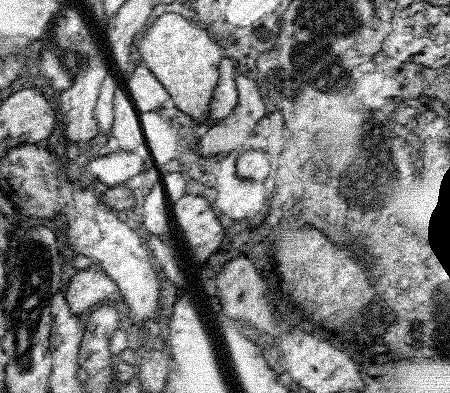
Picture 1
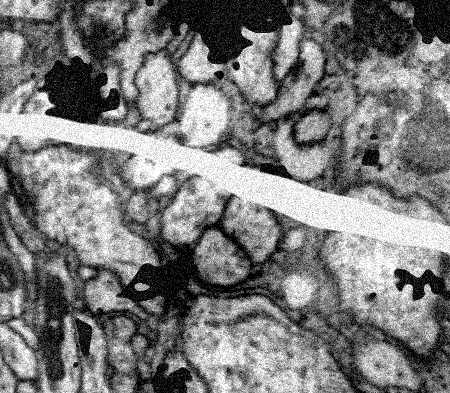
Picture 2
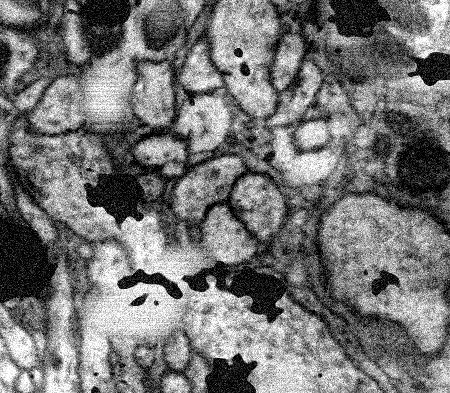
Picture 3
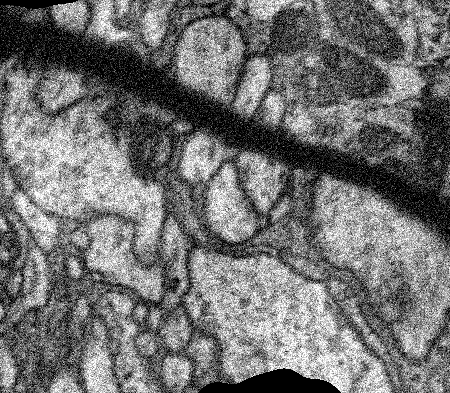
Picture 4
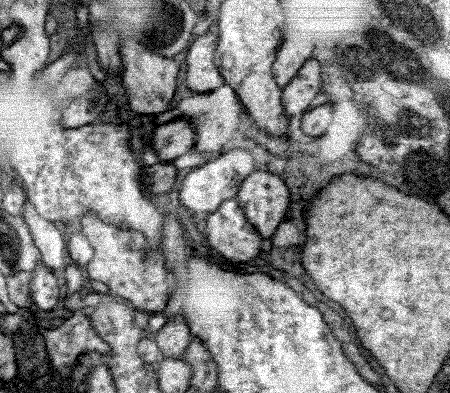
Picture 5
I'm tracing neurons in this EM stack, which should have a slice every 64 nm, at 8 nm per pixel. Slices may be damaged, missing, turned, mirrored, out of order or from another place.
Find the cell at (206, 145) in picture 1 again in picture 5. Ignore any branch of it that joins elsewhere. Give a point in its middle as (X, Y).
(298, 95)

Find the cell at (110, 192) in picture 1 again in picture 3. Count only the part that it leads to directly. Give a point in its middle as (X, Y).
(149, 187)

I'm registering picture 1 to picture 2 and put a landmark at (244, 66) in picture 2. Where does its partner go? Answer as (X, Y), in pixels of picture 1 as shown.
(190, 98)

